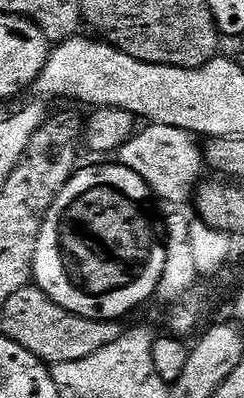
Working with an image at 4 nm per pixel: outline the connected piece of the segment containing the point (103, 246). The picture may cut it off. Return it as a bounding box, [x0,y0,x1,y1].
[32,165,166,321]

